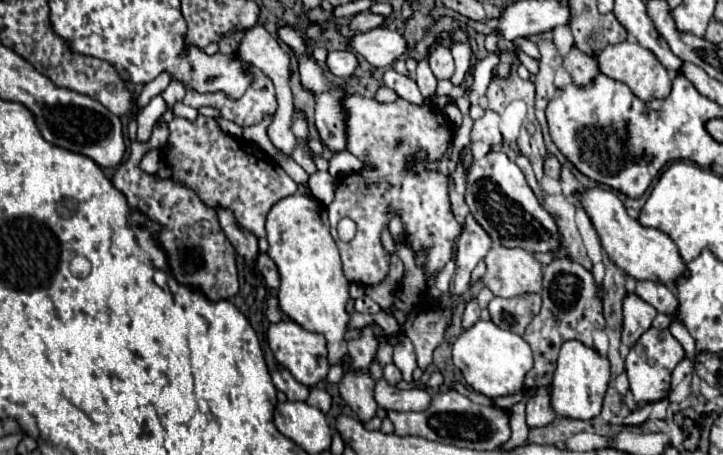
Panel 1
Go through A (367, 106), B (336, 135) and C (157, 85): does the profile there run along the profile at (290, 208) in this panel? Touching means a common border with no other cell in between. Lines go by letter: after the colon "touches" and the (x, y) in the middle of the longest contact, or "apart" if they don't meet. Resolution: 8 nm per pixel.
A: touches (338, 250)
B: apart
C: apart

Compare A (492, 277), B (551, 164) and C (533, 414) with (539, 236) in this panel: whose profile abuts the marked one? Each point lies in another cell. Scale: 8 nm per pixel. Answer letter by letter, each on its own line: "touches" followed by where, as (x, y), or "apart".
A: touches (515, 247)
B: apart
C: apart

